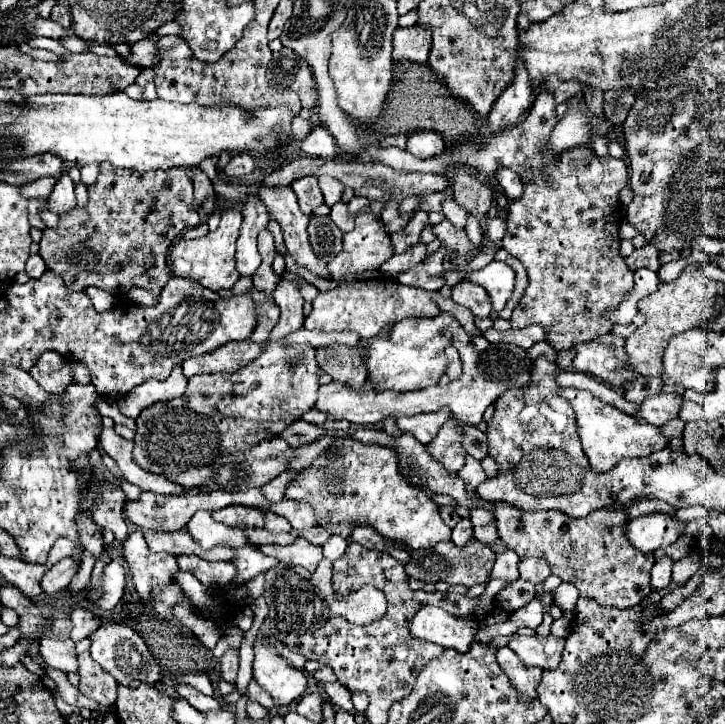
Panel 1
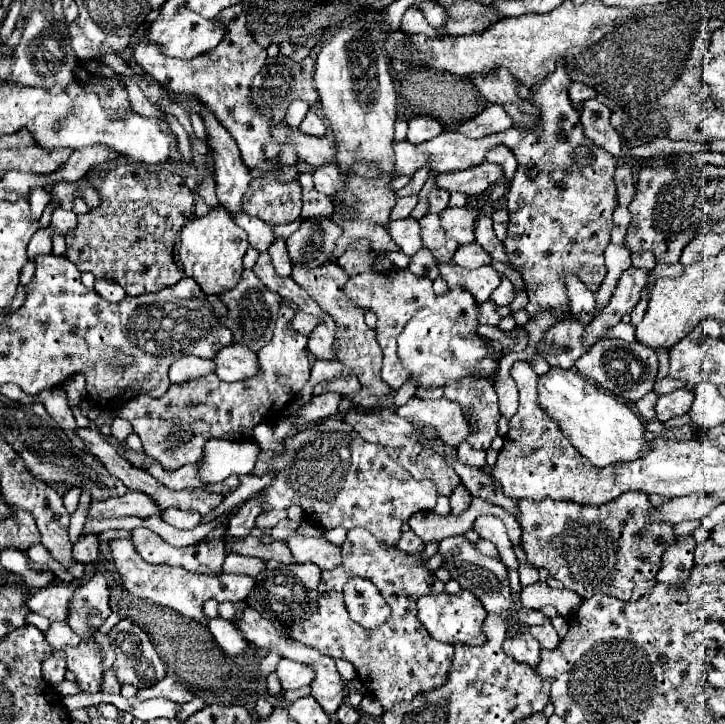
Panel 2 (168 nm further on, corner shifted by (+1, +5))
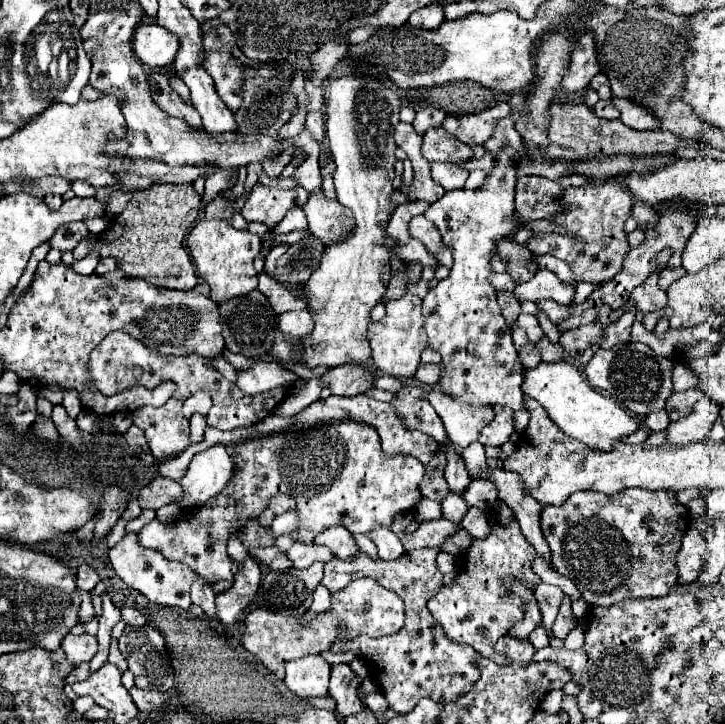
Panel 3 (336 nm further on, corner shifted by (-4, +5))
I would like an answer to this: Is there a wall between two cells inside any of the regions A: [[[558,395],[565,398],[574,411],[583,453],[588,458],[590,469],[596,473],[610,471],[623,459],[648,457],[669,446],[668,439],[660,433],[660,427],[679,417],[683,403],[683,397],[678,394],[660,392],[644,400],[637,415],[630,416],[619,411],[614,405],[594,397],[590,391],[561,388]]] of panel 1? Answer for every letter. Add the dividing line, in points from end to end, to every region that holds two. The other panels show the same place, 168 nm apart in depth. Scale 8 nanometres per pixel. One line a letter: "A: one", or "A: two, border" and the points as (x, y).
A: two, border (634, 416), (647, 422), (659, 428)

